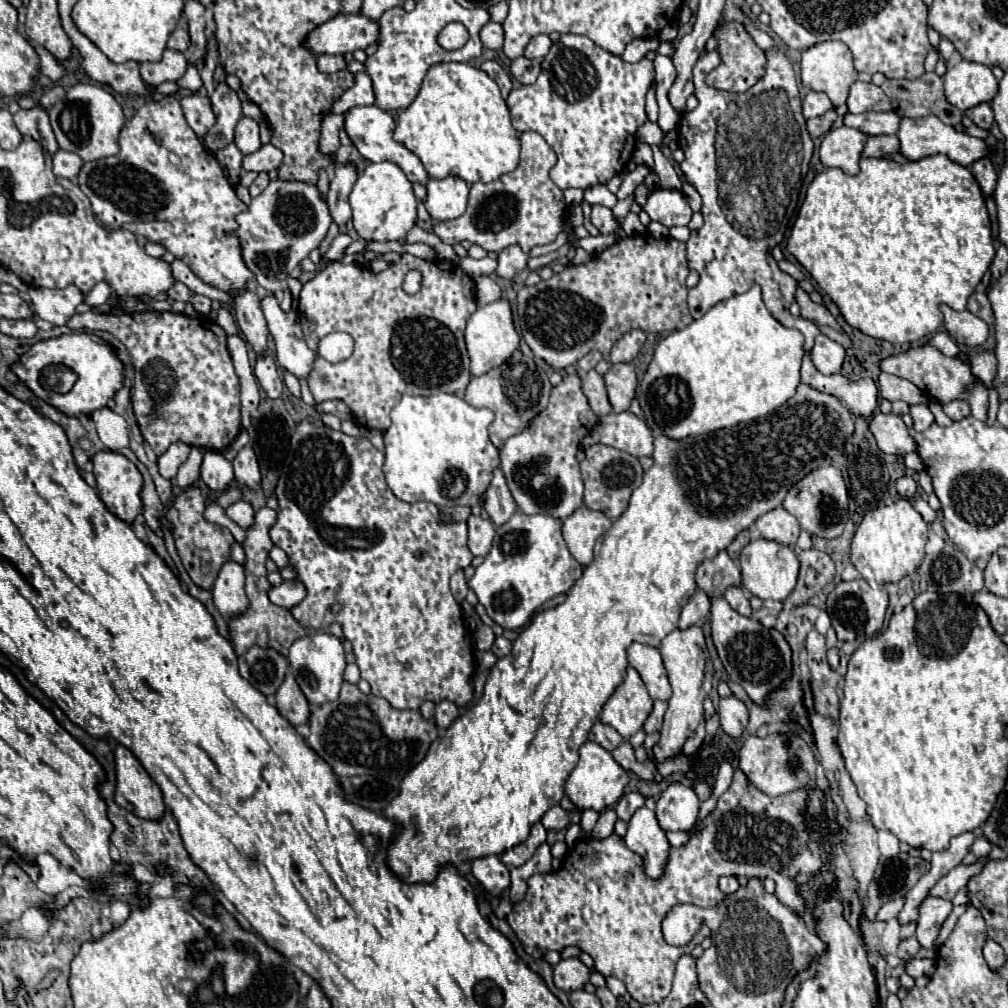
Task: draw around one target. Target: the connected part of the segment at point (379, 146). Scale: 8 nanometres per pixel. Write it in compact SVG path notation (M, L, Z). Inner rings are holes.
M368 105L368 107L352 107L348 117L346 117L346 133L350 137L350 141L354 143L354 147L360 151L360 155L372 163L378 163L378 161L394 161L396 165L402 167L402 171L406 173L406 177L412 181L412 183L420 183L420 185L426 185L430 181L422 161L412 153L408 151L402 143L396 143L392 139L392 133L394 133L394 117L376 107L376 105Z

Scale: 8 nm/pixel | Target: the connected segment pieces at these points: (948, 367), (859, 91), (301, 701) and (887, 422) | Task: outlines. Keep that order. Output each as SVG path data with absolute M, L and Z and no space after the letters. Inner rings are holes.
M922 343L918 347L910 347L904 353L898 353L898 355L892 355L892 357L880 361L880 369L884 373L892 373L892 375L912 381L922 393L926 393L926 397L936 399L940 405L954 401L954 399L964 399L972 409L972 417L986 421L988 387L972 373L970 361L964 361L960 357L940 355L940 351L936 351L936 347L928 347L928 343Z
M856 81L850 87L848 95L848 111L850 113L864 113L864 111L890 111L890 99L884 95L880 87L874 83Z
M288 673L284 677L282 685L276 691L276 709L292 725L302 725L310 717L308 701L306 701L304 693L300 691L300 687L298 687L298 683L296 683L296 679L294 679L292 673Z
M876 413L870 419L870 431L876 437L878 447L884 453L906 455L908 451L916 453L916 441L910 435L910 429L896 413Z

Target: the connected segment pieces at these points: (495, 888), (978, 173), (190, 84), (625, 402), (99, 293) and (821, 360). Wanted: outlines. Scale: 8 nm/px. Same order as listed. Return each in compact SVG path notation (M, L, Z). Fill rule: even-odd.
M496 855L472 861L472 873L484 885L484 889L494 897L500 897L510 887L508 867Z
M980 159L976 161L972 167L970 167L972 175L976 177L976 181L980 183L980 189L982 189L982 195L984 197L990 197L996 189L996 171L992 167L992 161L990 159Z
M188 65L188 71L184 73L182 79L176 81L178 87L182 89L188 89L192 93L198 93L200 87L202 87L202 79L200 79L200 73L198 73L198 67L196 65Z
M616 363L608 369L608 373L604 375L606 381L606 389L608 389L608 399L610 405L616 413L626 411L630 407L630 401L634 399L636 393L636 369L632 363Z
M100 281L88 295L86 295L86 303L90 305L90 307L96 307L96 305L102 305L106 299L108 299L108 295L112 293L112 289L108 287L108 283L104 283L104 281Z
M826 335L816 337L816 343L812 347L812 363L820 373L824 375L840 373L844 357L846 357L846 351L842 345L828 339Z

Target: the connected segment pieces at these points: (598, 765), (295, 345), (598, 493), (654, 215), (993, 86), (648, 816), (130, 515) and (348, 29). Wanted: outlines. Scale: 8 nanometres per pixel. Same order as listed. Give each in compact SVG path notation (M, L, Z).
M588 741L580 747L580 761L566 781L566 795L582 811L584 809L604 811L618 803L626 783L628 783L628 773L612 759L612 755L606 749L602 749L598 743Z
M274 295L264 297L260 301L260 307L266 317L270 335L276 343L276 357L280 367L288 369L296 377L308 377L316 351L308 349L302 337L298 313L294 309L282 311L280 301Z
M596 443L586 449L586 457L580 463L582 467L582 479L584 479L584 505L596 511L604 511L610 521L618 519L626 507L632 491L642 483L642 465L638 463L638 457L628 455L626 451Z
M654 189L642 207L652 221L658 221L666 227L688 225L692 219L692 209L684 195L676 189Z
M962 59L946 71L944 89L946 99L960 111L966 111L978 103L990 103L998 91L998 79L988 65Z
M640 807L628 823L624 837L626 847L644 859L644 873L650 879L660 879L670 855L670 843L666 833L660 829L654 811Z
M98 451L92 457L92 463L100 499L110 513L132 523L134 517L142 513L142 475L136 465L116 451Z
M340 13L330 21L316 27L306 45L316 53L354 53L356 49L366 49L372 43L380 41L380 25L378 21L368 19L360 13Z

